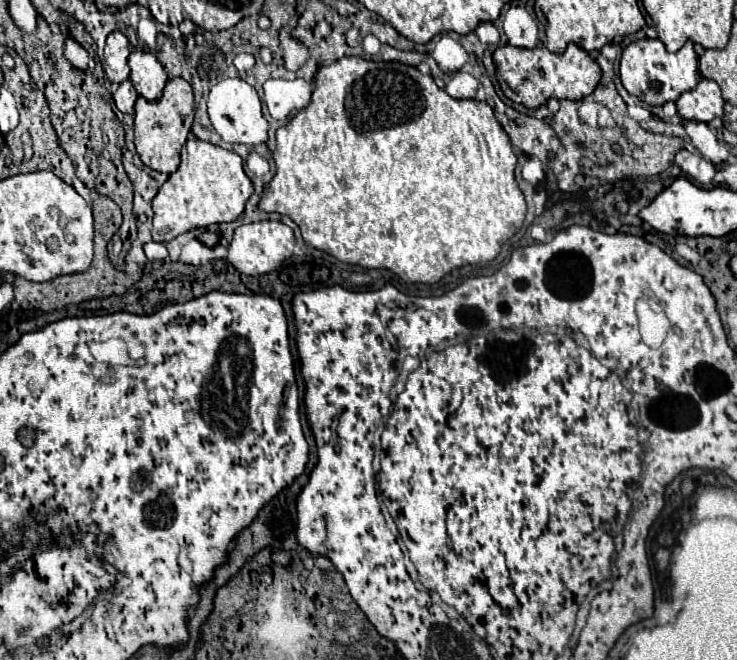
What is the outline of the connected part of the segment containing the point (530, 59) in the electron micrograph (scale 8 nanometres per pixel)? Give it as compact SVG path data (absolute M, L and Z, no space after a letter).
M506 44L496 48L494 64L502 92L512 102L518 102L526 108L538 108L546 104L548 98L582 100L594 92L602 76L600 66L576 44L568 44L562 54L552 54L544 46L536 46L528 50L528 48L516 48Z

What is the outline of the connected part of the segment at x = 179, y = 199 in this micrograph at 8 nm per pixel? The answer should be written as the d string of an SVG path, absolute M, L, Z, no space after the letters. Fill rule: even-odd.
M192 136L182 148L182 162L178 170L170 174L152 200L152 239L154 242L168 242L192 228L232 222L244 212L244 204L252 192L252 180L246 176L244 162L236 152Z

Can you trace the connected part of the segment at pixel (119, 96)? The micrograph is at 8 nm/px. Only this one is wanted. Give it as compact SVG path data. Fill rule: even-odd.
M130 80L118 84L116 90L112 92L112 96L114 96L114 102L116 102L116 106L118 106L120 112L126 112L130 116L134 114L134 102L138 98L138 92L134 90L134 86L132 86Z

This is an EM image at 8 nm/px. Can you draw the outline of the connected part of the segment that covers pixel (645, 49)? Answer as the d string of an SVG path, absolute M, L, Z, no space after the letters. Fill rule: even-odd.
M650 38L636 40L636 42L628 44L622 52L620 80L622 80L622 86L628 90L628 94L636 96L638 100L642 100L650 106L662 106L668 100L676 102L682 92L692 90L700 80L698 56L694 62L694 44L686 42L678 52L670 54L670 52L666 52L666 48L660 40L650 40ZM694 66L696 66L696 82L694 82Z

